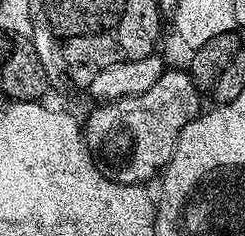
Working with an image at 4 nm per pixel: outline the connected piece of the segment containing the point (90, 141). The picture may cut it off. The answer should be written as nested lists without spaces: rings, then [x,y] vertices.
[[[163,70],[160,81],[152,85],[139,95],[124,97],[123,99],[111,99],[103,102],[90,116],[84,119],[84,138],[86,148],[94,156],[94,161],[102,170],[102,174],[112,180],[113,183],[137,183],[139,185],[149,184],[149,179],[159,174],[165,168],[166,163],[172,157],[176,149],[176,141],[184,129],[200,113],[198,107],[198,95],[200,89],[192,81],[189,70],[170,71]]]

